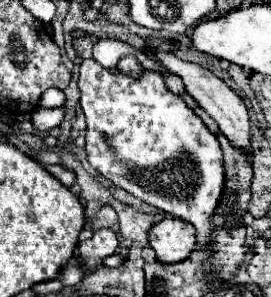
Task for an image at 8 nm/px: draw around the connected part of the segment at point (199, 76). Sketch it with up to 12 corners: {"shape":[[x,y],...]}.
{"shape":[[148,47],[186,93],[250,157],[250,117],[212,71]]}

